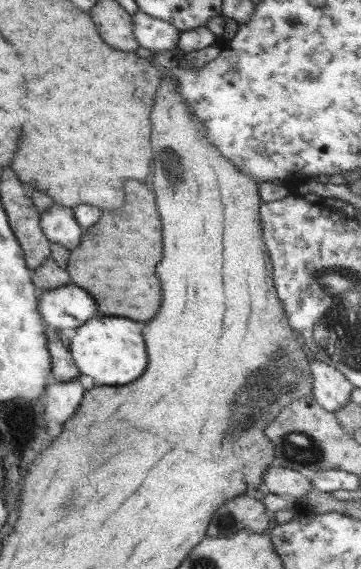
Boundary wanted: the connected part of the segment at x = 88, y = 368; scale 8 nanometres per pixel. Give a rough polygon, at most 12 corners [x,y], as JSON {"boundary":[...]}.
{"boundary":[[100,316],[69,351],[100,386],[125,386],[147,369],[145,323]]}

